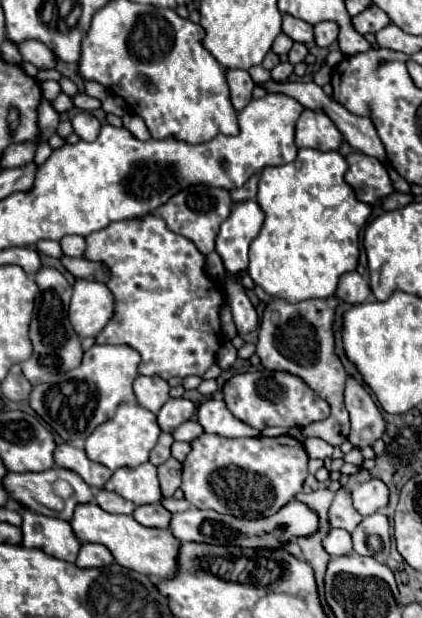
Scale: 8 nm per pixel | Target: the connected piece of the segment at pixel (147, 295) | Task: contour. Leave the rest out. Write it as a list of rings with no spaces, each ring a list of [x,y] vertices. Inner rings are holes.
[[[146,216],[142,220],[122,220],[114,222],[104,230],[86,236],[88,260],[102,262],[110,270],[110,280],[106,286],[114,296],[114,314],[96,336],[96,344],[126,344],[140,352],[142,362],[138,374],[160,376],[170,380],[172,376],[202,376],[212,364],[214,354],[220,348],[220,308],[224,304],[222,290],[204,272],[204,254],[196,244],[172,230],[158,216]]]

